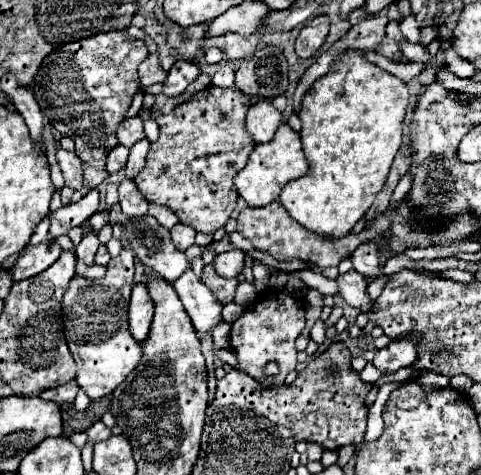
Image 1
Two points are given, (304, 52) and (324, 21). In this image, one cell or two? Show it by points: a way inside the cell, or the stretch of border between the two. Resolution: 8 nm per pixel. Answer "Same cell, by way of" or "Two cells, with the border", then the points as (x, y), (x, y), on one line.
Same cell, by way of (311, 36)

